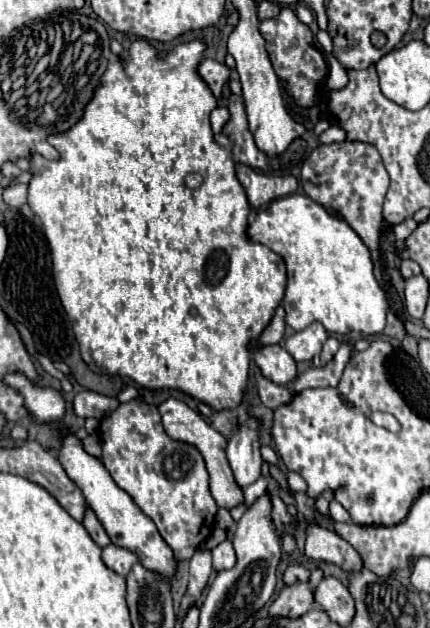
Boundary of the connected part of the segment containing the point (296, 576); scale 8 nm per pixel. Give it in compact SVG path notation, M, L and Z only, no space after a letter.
M290 564L284 572L284 582L306 582L310 578L310 570L300 564Z

